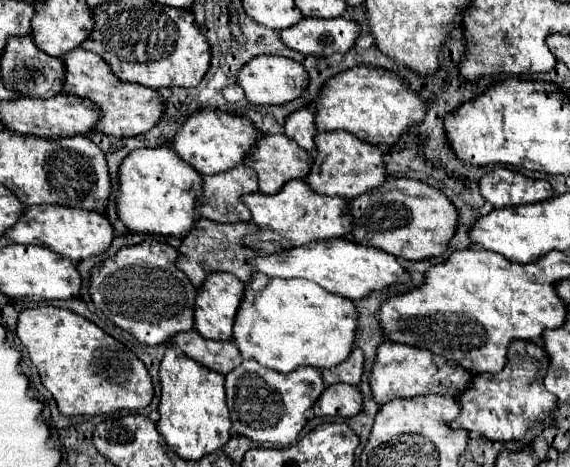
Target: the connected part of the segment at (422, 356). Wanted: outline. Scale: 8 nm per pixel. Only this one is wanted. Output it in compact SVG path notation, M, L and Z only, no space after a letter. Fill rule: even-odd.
M382 343L376 351L372 373L370 373L370 389L372 397L378 405L384 405L388 401L400 399L400 397L416 397L416 395L428 395L428 393L440 393L440 395L458 395L458 391L466 389L470 385L472 373L460 367L452 361L440 361L426 349L414 349L408 345L396 345L396 343Z

